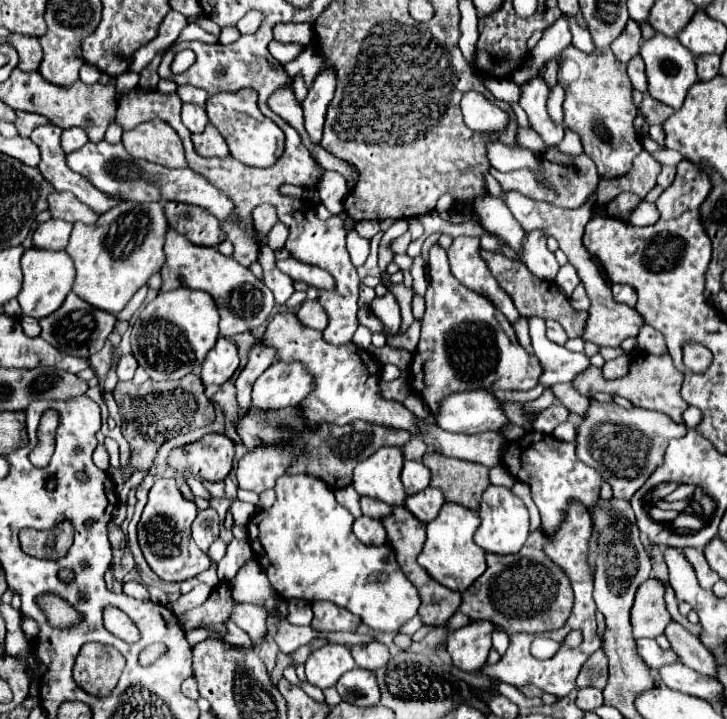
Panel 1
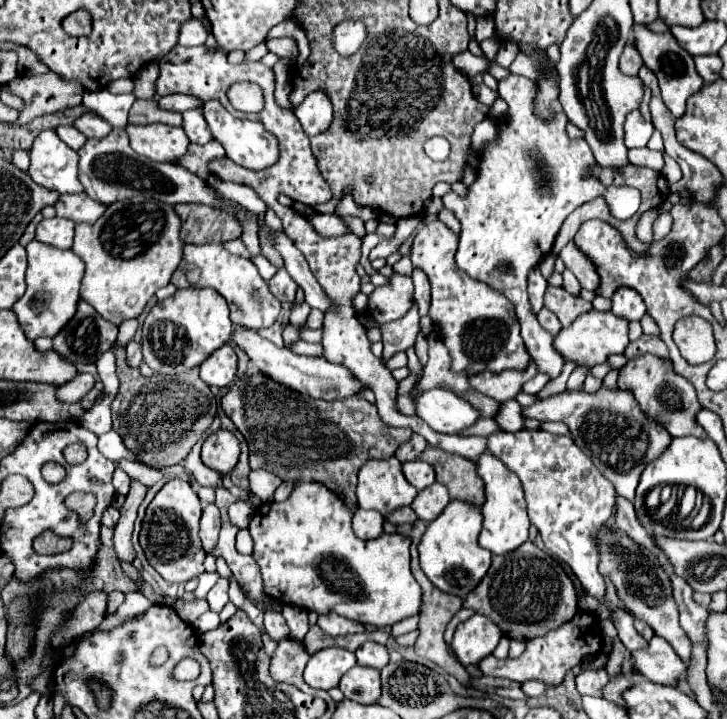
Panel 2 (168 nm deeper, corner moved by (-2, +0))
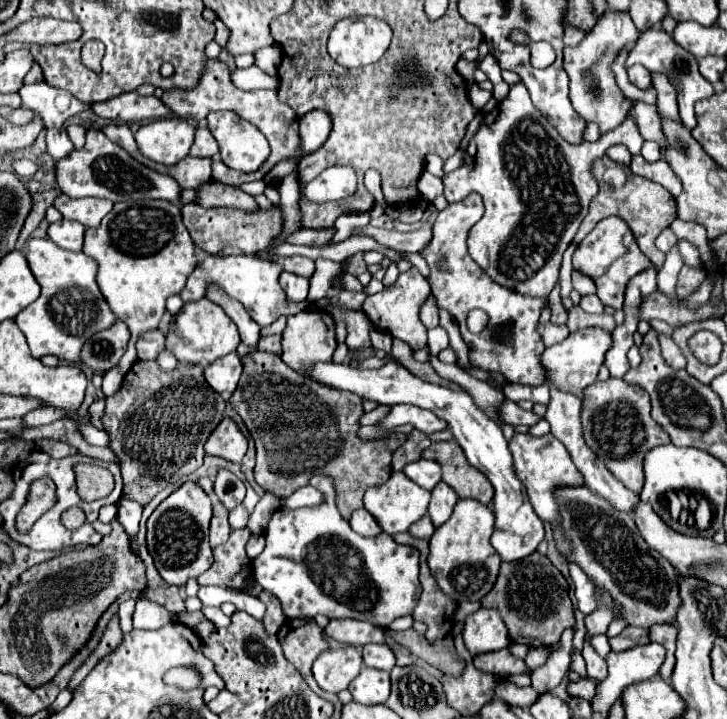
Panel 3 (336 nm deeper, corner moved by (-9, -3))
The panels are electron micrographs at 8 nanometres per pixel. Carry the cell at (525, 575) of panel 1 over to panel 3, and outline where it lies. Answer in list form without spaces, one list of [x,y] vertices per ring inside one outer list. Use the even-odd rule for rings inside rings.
[[[533,553],[515,563],[503,563],[493,591],[485,595],[481,605],[499,609],[509,629],[509,639],[513,643],[523,643],[529,647],[555,645],[563,629],[573,627],[575,623],[573,605],[569,599],[569,585],[565,577],[547,557],[539,553]]]

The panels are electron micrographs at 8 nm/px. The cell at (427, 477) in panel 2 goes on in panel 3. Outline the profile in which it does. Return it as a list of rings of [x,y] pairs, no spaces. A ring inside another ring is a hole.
[[[419,459],[403,467],[403,473],[423,489],[433,489],[441,481],[441,467],[431,459]]]

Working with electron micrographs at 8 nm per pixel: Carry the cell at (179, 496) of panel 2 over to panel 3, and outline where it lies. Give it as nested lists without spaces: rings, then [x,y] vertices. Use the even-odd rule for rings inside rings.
[[[193,481],[183,483],[151,513],[147,521],[147,547],[159,575],[169,585],[183,587],[191,577],[199,577],[213,565],[213,551],[209,545],[209,519],[211,499]]]

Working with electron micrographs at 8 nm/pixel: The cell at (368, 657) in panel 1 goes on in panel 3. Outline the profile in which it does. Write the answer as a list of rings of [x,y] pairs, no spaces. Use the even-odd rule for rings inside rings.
[[[369,643],[363,647],[363,663],[373,669],[391,671],[395,667],[395,655],[385,643]]]

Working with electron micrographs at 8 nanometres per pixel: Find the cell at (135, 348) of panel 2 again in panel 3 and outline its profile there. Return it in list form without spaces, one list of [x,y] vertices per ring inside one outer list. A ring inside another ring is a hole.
[[[159,329],[145,331],[143,335],[139,335],[135,347],[137,347],[137,357],[141,361],[153,361],[165,349],[165,333]]]

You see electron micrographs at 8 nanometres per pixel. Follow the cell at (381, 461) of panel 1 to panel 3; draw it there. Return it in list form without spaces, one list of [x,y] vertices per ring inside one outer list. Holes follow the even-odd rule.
[[[395,471],[391,473],[389,481],[383,483],[381,487],[369,487],[365,493],[365,509],[377,519],[379,527],[387,535],[395,535],[401,531],[409,531],[409,527],[419,521],[423,515],[427,515],[427,505],[431,499],[431,491],[415,485],[411,479],[407,479],[405,473]]]

